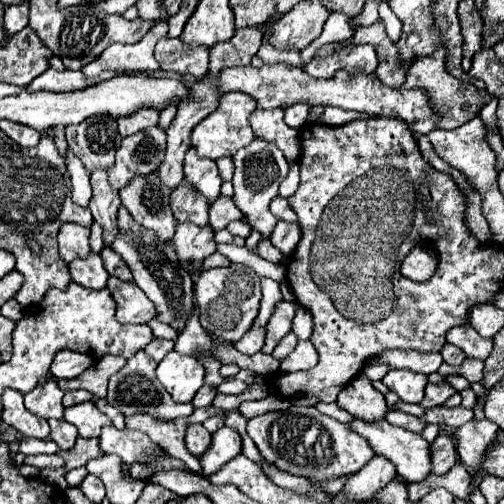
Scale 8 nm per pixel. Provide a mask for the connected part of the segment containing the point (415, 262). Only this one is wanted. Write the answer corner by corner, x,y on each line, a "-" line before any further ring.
421,242
405,256
401,264
401,274
415,282
425,282
435,273
438,256
431,242

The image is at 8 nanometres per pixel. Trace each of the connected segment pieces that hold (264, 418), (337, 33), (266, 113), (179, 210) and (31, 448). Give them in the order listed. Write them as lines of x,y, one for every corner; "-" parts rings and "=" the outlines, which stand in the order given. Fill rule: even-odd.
291,406
285,412
279,410
255,416
247,424
247,434
257,444
259,452
267,462
275,464
279,470
311,480
329,480
333,476
355,474
375,454
369,448
369,442
353,432
349,424
341,424
321,414
317,408
=
331,12
324,24
321,35
317,40
313,40
305,50
301,50
303,64
307,64
307,62
313,58
313,54
323,45
349,39
354,32
349,25
350,20
351,19
343,12
=
255,110
251,116
251,128
255,136
275,142
287,160
301,158
301,138
295,128
283,122
283,110
=
183,178
171,194
171,210
177,222
193,222
205,226
209,202
205,202
205,198
201,198
201,194
197,194
197,190
193,190
193,186
189,186
189,182
=
23,438
19,450
24,455
55,454
59,452
59,446
53,440
35,440
35,438

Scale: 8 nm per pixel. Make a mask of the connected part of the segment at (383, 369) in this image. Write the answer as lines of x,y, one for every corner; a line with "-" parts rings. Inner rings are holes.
377,364
365,368
364,373
371,381
380,381
389,370
385,364

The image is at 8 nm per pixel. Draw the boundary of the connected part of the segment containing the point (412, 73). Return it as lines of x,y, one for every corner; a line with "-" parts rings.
437,50
429,56
421,56
413,62
413,66
409,68
407,72
407,80
405,84
407,88
411,86
419,86
423,90
429,92
431,96
431,102
433,102
433,108
443,116
443,120
439,122
439,128
443,130
453,130
453,128
459,128
461,124
469,122
471,118
475,118
479,114
479,110
495,96
491,96
489,92
485,90
477,90
475,86
465,86
461,80
453,78
449,72
447,72
447,50

